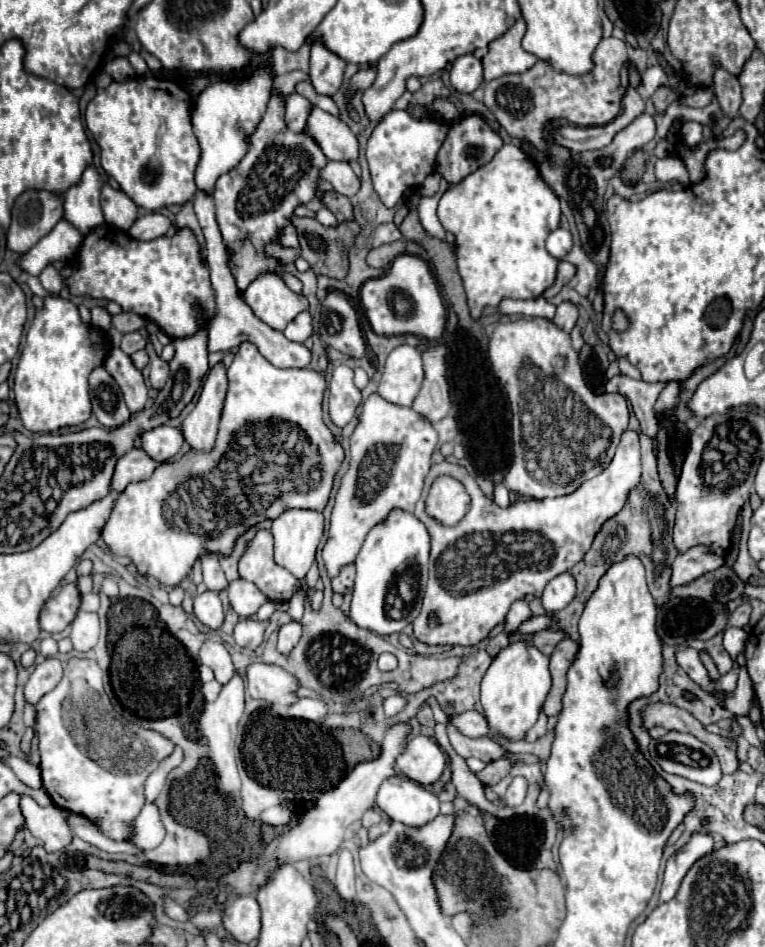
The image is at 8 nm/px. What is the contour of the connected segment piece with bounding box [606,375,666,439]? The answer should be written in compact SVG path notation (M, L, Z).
M618 375L606 383L606 393L620 393L624 396L630 402L638 421L640 421L642 433L650 435L654 439L656 431L658 431L654 403L664 387L666 387L666 383L646 383L642 379Z

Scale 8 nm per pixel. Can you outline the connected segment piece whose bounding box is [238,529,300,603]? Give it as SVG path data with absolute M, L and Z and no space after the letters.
M260 529L240 557L240 577L252 581L270 601L288 603L298 591L298 579L274 561L270 531Z

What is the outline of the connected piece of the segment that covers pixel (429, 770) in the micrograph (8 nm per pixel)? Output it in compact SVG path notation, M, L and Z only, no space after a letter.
M416 735L408 741L408 749L396 759L396 765L408 779L420 785L432 785L440 779L446 759L434 739Z

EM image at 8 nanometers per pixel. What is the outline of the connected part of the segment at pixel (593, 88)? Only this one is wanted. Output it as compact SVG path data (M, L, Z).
M604 37L592 55L592 63L592 71L586 75L568 75L564 71L556 71L550 61L538 61L524 73L488 81L484 87L484 103L508 135L528 139L534 147L546 149L544 127L552 119L562 117L574 125L588 127L606 125L618 115L622 95L628 89L630 61L626 43L616 37Z

